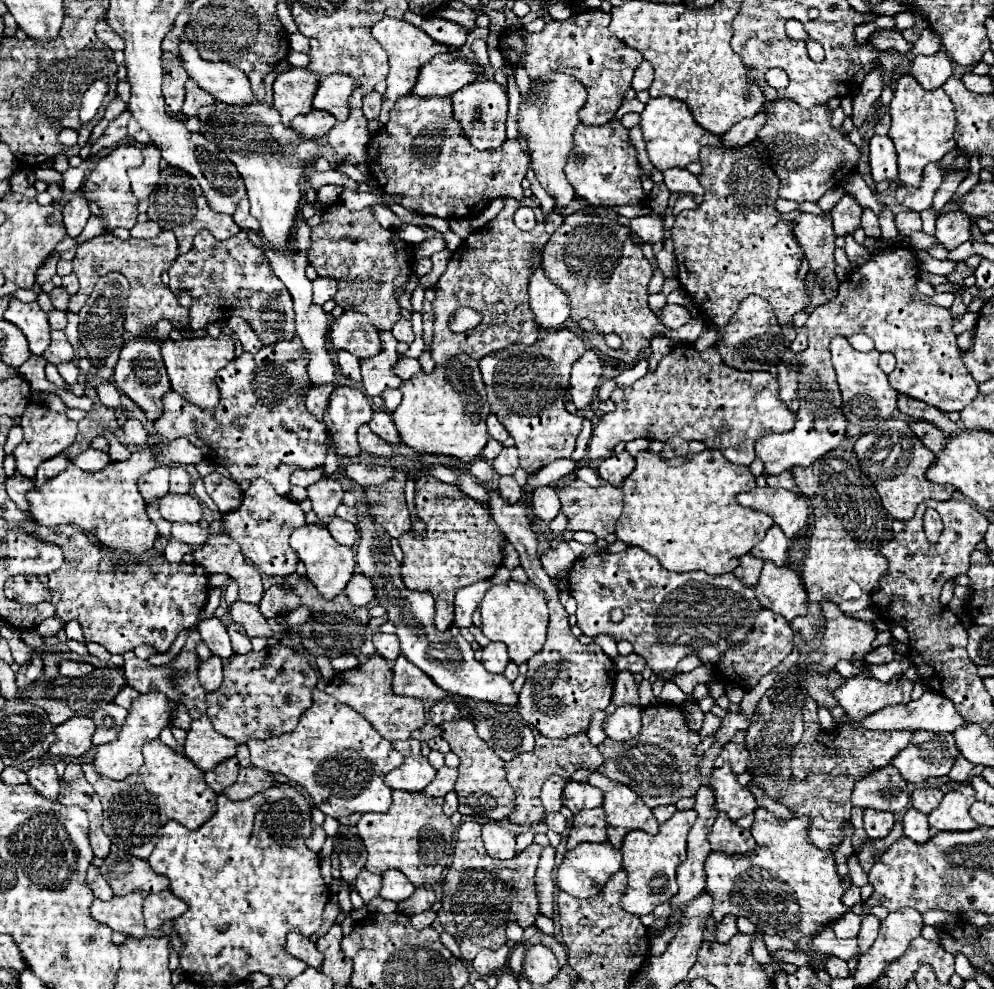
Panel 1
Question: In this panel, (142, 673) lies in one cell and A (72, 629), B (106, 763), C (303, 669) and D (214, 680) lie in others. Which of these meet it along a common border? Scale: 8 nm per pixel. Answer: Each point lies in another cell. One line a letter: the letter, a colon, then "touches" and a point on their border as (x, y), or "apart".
A: apart
B: touches (161, 693)
C: touches (206, 702)
D: touches (199, 680)

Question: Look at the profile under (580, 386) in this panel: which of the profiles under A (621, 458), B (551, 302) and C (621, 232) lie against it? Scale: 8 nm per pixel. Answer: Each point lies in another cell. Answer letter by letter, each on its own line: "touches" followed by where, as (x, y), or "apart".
A: apart
B: apart
C: touches (597, 351)

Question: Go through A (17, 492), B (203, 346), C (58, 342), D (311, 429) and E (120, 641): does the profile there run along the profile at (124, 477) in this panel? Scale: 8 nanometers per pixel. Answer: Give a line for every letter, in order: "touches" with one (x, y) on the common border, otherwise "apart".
A: touches (28, 501)
B: apart
C: apart
D: touches (189, 441)
E: touches (97, 541)

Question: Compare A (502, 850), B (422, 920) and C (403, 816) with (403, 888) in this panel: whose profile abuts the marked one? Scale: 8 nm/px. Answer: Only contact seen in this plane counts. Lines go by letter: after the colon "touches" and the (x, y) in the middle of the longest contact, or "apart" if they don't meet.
A: apart
B: apart
C: touches (403, 873)

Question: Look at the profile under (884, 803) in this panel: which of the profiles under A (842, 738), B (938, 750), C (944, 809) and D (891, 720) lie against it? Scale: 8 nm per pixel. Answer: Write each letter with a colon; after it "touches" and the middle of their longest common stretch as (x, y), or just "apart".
A: touches (861, 778)
B: touches (900, 773)
C: apart
D: apart

